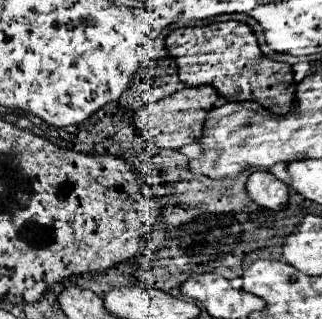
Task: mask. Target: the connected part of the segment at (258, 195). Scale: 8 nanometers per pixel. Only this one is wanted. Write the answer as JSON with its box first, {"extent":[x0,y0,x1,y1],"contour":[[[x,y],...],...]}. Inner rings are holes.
{"extent":[248,171,288,211],"contour":[[[256,171],[248,179],[248,195],[266,209],[284,211],[288,207],[288,185],[270,171]]]}

